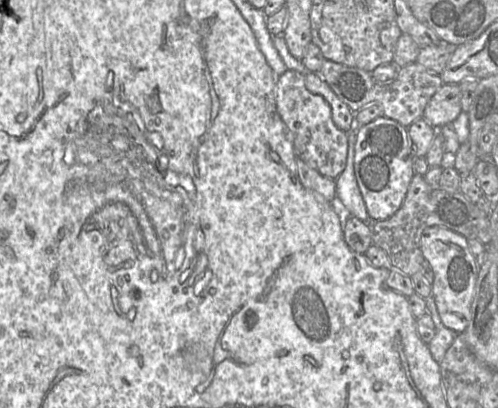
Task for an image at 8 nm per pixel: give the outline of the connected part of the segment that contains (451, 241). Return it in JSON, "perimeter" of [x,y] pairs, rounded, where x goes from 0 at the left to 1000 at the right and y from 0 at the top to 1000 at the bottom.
{"perimeter":[[[869,554],[851,561],[843,608],[871,672],[867,723],[888,792],[918,819],[932,816],[946,782],[946,752],[964,657],[944,615],[938,586],[892,556]]]}

